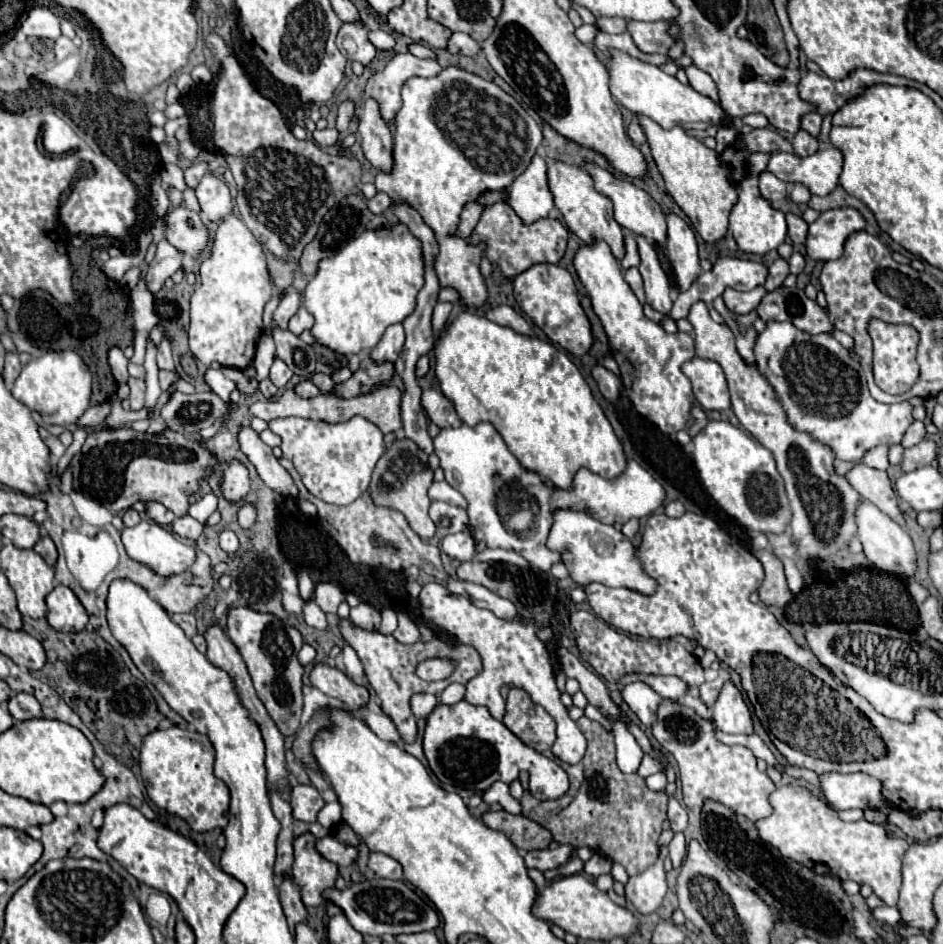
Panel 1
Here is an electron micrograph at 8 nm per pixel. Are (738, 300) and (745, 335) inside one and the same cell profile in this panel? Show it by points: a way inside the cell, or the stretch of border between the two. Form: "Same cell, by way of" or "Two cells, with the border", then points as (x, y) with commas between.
Two cells, with the border (722, 296), (723, 301), (727, 306), (727, 309), (737, 314), (739, 317), (741, 315), (752, 313), (754, 310), (756, 310)

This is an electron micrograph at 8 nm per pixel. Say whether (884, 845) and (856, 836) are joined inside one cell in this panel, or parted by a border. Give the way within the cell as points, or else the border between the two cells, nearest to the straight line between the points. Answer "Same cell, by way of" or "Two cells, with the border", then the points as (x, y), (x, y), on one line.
Same cell, by way of (869, 844)

